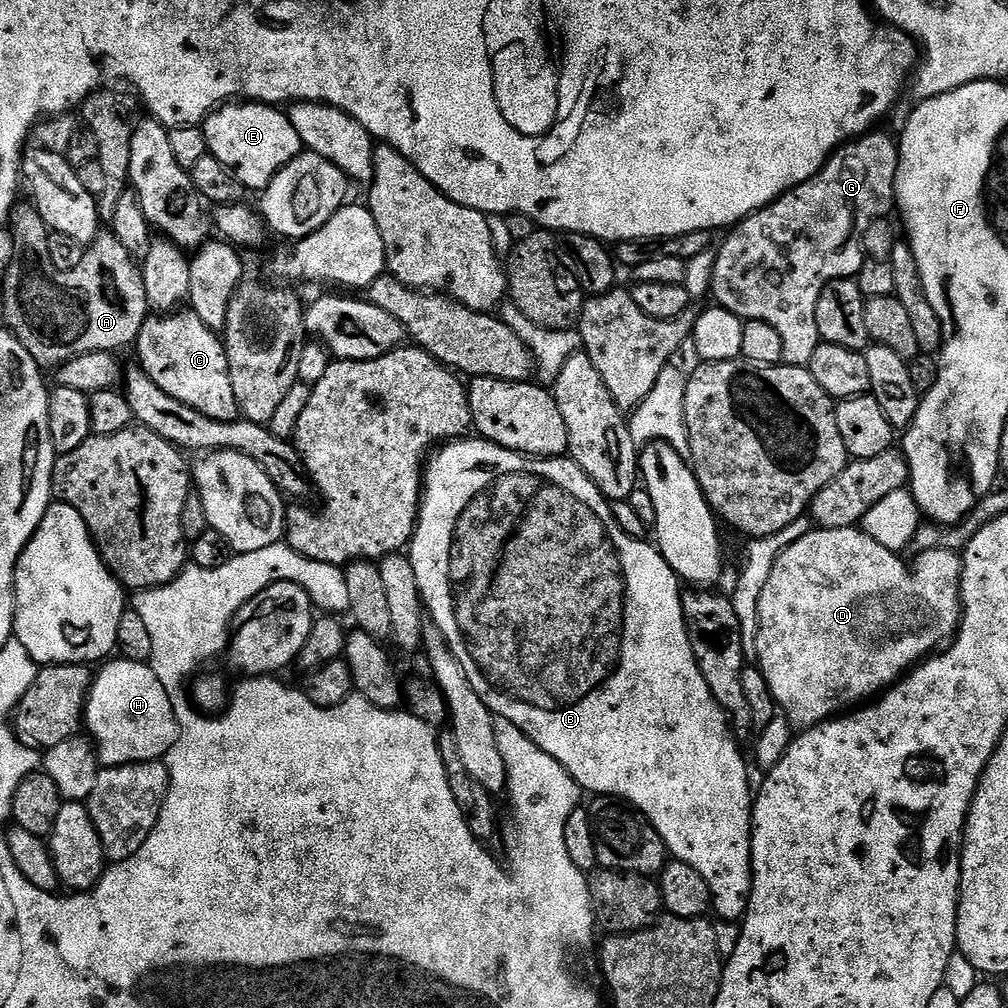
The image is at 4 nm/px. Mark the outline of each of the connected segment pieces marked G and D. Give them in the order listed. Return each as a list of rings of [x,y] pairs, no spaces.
[[[880,131],[865,132],[840,145],[817,176],[794,186],[765,208],[741,220],[727,233],[729,236],[716,252],[716,261],[712,264],[715,303],[735,316],[770,322],[782,338],[785,364],[807,366],[810,358],[814,358],[814,350],[818,350],[822,343],[816,317],[822,290],[831,280],[846,280],[858,275],[866,259],[864,235],[868,227],[875,220],[882,219],[888,211],[893,211],[900,150],[893,137],[891,140]]]
[[[859,527],[854,528],[816,528],[810,530],[798,542],[794,542],[785,552],[782,552],[770,570],[770,578],[766,578],[766,586],[758,602],[756,615],[756,651],[755,663],[776,699],[779,711],[788,717],[793,729],[803,730],[831,720],[837,714],[863,705],[892,687],[905,672],[921,663],[925,658],[943,649],[955,637],[960,627],[962,609],[960,606],[960,556],[945,548],[935,548],[929,552],[913,555],[907,564],[903,555],[886,550],[874,538],[870,538]]]

